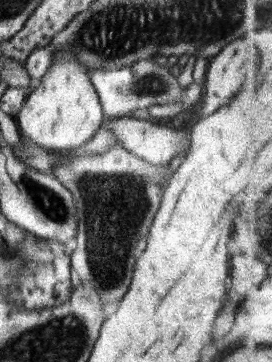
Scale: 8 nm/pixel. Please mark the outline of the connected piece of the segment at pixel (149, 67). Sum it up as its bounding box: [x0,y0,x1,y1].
[89,60,185,118]

